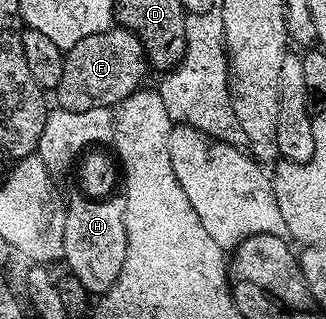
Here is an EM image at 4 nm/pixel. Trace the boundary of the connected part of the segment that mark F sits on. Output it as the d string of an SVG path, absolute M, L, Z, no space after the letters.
M112 26L89 38L81 38L77 46L66 49L63 58L61 80L53 89L53 100L65 111L114 109L114 104L122 102L139 88L139 83L149 73L147 55L141 42L128 28Z

